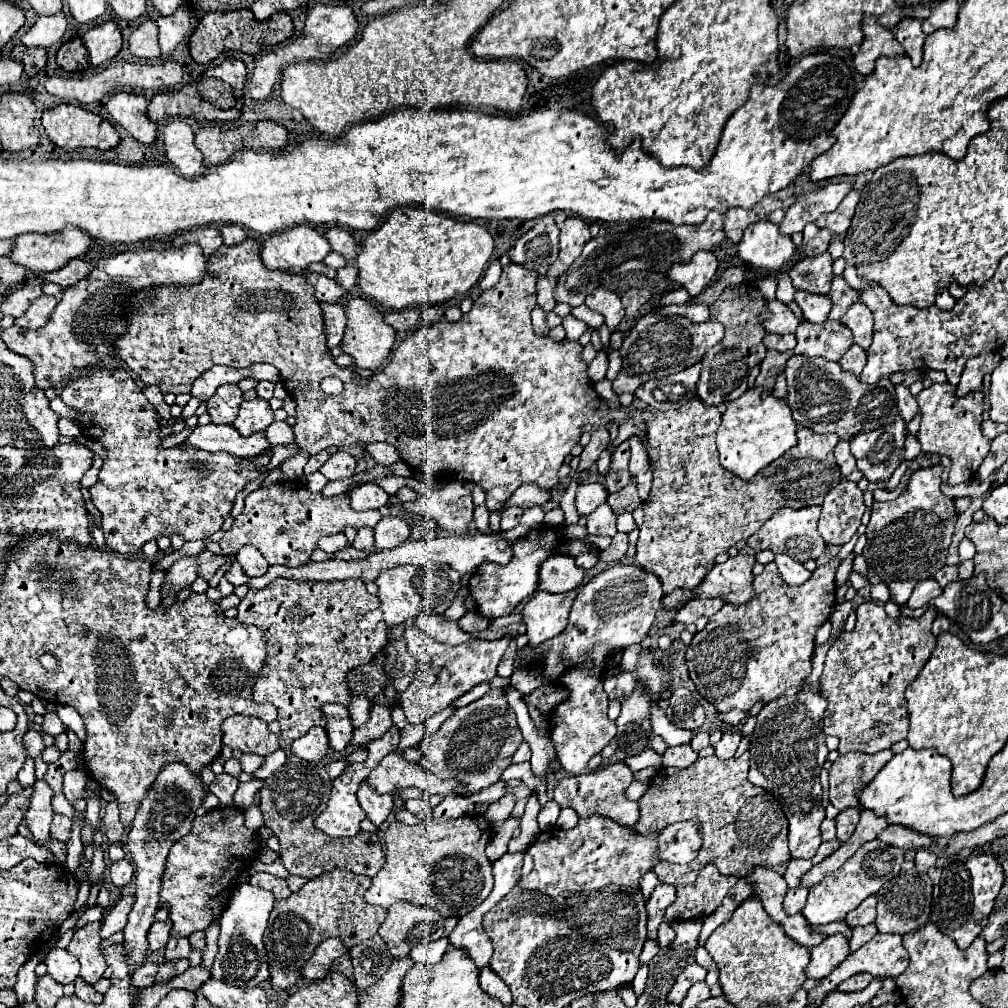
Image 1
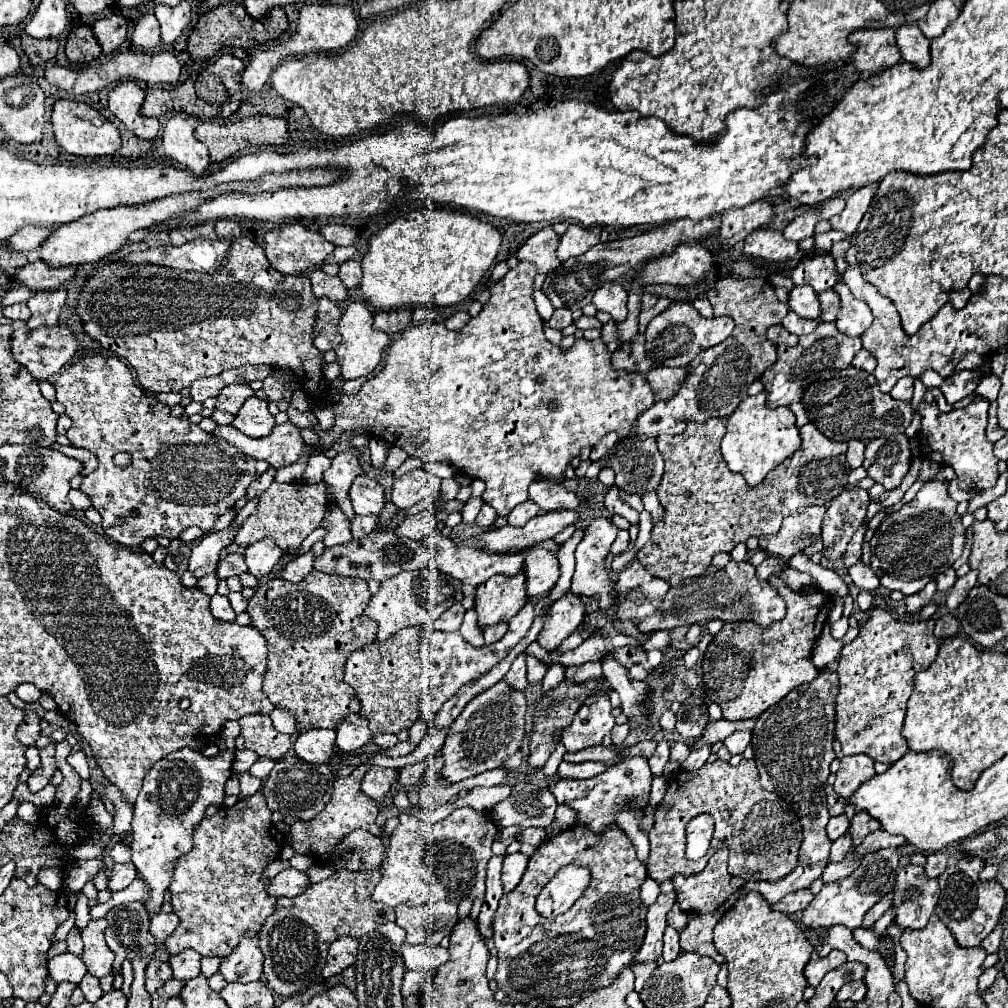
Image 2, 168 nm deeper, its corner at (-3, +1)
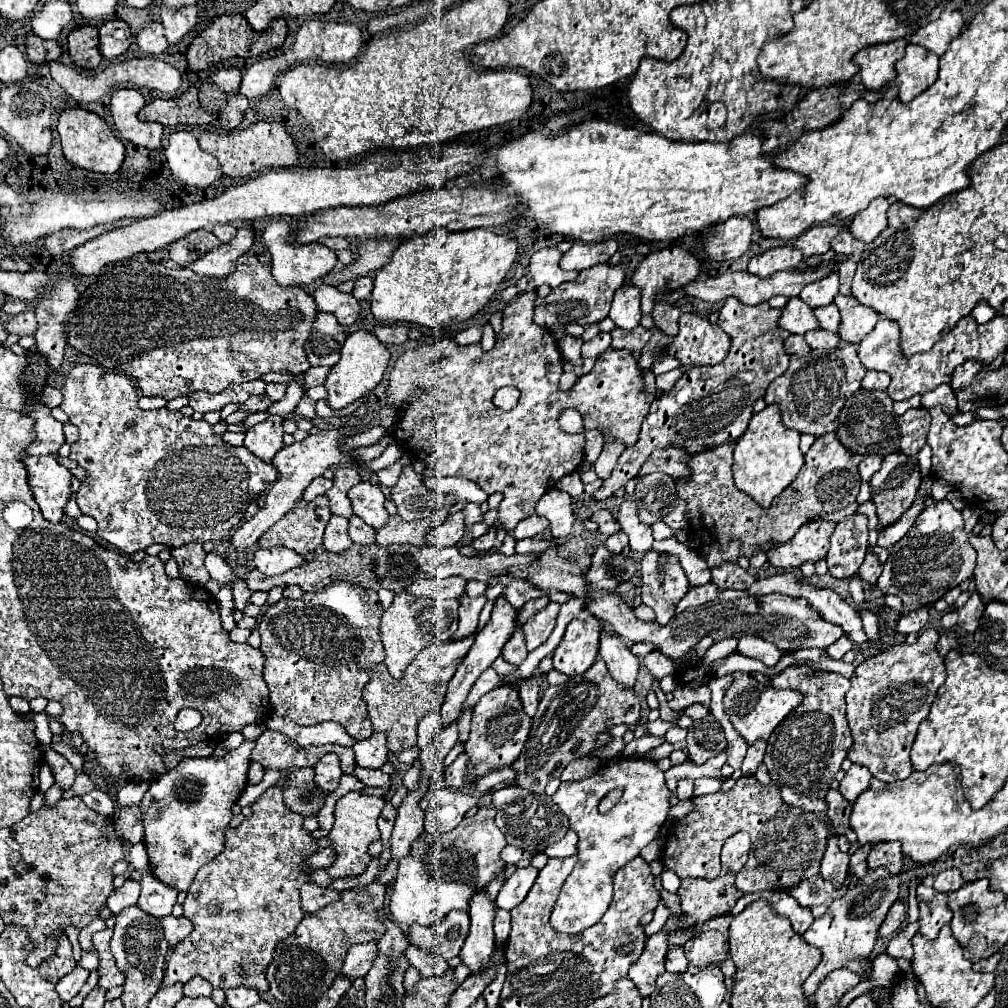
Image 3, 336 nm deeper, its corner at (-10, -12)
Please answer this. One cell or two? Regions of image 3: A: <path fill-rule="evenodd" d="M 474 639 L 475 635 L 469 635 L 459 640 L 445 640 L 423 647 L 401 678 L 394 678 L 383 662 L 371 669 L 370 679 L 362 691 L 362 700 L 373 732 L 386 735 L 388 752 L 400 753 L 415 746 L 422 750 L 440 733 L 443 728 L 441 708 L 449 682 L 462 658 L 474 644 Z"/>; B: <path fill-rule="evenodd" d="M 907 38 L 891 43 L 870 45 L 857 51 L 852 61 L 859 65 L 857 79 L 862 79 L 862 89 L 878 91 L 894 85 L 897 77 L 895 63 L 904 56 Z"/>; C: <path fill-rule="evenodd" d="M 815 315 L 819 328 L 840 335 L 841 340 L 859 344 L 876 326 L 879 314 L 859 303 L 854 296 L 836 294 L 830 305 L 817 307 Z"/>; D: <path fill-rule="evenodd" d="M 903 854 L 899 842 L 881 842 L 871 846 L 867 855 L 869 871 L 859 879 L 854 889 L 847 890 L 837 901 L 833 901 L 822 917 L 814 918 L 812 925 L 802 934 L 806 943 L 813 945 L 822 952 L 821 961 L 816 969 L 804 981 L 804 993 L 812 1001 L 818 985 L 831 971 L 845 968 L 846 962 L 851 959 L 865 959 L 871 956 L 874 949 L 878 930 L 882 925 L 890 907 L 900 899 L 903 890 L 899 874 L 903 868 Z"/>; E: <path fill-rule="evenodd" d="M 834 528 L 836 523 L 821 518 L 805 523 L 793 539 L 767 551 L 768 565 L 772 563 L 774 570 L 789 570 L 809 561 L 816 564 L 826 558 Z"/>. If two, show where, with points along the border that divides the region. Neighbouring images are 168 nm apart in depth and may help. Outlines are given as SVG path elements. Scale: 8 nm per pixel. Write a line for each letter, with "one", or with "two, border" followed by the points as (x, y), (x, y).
A: two, border (440, 712), (438, 710), (431, 710), (417, 723), (416, 745)
B: one
C: two, border (834, 302), (840, 317), (837, 334)
D: two, border (869, 869), (882, 865), (892, 874), (898, 874)
E: one

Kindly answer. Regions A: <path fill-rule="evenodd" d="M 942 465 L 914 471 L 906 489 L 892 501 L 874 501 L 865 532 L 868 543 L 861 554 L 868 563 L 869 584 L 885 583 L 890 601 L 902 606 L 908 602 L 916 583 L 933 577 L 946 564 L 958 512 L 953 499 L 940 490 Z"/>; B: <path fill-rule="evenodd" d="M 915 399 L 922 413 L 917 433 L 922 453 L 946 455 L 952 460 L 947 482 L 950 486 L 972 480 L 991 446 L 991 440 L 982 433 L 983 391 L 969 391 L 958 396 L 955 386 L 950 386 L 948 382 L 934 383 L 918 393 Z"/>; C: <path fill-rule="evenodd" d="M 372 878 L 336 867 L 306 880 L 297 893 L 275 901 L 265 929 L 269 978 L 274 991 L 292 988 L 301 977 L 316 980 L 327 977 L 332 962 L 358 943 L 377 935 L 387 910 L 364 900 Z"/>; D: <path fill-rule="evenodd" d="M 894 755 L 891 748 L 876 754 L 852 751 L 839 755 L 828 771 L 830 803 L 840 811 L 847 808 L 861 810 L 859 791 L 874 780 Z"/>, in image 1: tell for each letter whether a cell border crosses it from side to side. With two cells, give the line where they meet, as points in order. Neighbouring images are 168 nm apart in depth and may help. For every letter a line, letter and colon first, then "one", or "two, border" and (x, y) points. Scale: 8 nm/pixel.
A: one
B: one
C: two, border (348, 950), (337, 937), (326, 938), (300, 967), (300, 974), (302, 976)
D: one

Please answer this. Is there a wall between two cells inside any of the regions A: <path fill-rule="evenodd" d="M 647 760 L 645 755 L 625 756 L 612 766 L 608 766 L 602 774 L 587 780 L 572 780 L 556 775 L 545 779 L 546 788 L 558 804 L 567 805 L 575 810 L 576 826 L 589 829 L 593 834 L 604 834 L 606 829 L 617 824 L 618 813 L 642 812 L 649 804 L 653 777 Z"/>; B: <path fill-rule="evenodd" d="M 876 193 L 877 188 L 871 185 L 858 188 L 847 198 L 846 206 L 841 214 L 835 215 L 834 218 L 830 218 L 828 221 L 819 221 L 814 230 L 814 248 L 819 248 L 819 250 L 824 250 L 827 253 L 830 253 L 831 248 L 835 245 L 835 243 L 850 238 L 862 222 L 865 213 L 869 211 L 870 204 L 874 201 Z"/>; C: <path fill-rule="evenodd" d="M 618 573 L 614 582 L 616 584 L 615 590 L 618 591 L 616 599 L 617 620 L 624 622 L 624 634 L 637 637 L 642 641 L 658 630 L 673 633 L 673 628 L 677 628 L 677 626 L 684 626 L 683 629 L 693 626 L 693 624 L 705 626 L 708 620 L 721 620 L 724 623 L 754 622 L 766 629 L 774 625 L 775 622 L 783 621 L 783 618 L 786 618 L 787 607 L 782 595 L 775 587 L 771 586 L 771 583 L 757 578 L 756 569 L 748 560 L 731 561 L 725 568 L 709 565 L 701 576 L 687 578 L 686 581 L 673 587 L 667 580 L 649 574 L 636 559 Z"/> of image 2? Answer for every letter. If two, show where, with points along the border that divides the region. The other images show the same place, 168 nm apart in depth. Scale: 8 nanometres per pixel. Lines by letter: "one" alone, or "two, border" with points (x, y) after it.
A: one
B: two, border (828, 220), (832, 227), (842, 230), (849, 237)
C: two, border (671, 586), (662, 598), (658, 608), (635, 625), (635, 628), (646, 636)

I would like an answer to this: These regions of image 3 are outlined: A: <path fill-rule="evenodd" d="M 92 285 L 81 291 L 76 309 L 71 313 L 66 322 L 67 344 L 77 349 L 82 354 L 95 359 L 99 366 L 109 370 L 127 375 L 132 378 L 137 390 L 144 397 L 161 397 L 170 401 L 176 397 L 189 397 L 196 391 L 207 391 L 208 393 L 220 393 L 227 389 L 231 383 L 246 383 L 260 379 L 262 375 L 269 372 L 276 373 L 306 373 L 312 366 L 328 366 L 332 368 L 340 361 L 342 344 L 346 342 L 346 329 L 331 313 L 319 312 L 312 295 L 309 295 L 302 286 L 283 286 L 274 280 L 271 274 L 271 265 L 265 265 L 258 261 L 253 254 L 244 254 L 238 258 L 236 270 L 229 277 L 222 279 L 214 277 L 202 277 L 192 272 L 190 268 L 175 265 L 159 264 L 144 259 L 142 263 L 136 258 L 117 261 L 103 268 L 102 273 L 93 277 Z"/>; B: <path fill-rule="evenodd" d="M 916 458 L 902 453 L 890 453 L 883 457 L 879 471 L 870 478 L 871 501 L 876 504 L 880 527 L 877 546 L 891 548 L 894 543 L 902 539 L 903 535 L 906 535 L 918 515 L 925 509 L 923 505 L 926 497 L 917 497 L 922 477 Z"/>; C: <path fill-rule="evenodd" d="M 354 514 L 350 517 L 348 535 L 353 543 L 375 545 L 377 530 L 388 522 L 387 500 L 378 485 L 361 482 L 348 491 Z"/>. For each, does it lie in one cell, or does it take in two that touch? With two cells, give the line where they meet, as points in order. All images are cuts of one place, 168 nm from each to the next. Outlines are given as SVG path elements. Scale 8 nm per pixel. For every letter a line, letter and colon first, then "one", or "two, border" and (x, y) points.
A: two, border (319, 312), (313, 320), (311, 331), (303, 344), (306, 357), (313, 365)
B: two, border (917, 497), (898, 518), (880, 528)
C: two, border (353, 514), (359, 516), (376, 530)

